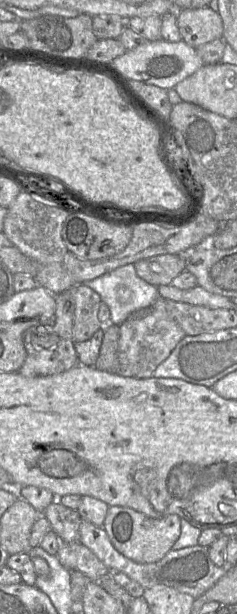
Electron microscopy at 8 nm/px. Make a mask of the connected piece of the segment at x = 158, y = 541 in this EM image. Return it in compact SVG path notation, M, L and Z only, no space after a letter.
M109 506L103 528L115 549L138 563L153 563L163 558L178 540L181 533L181 518L171 514L154 519L124 506Z

